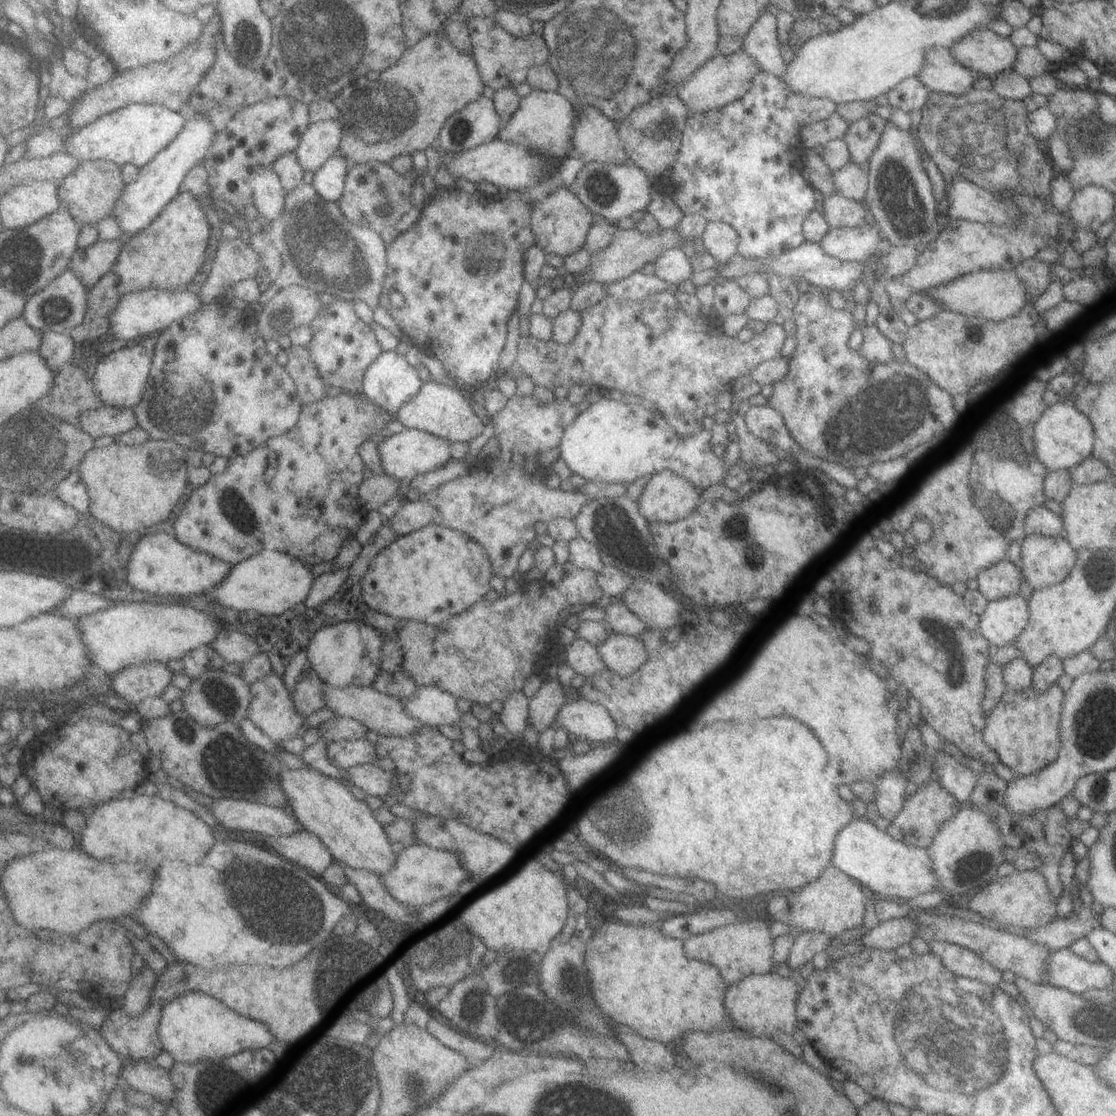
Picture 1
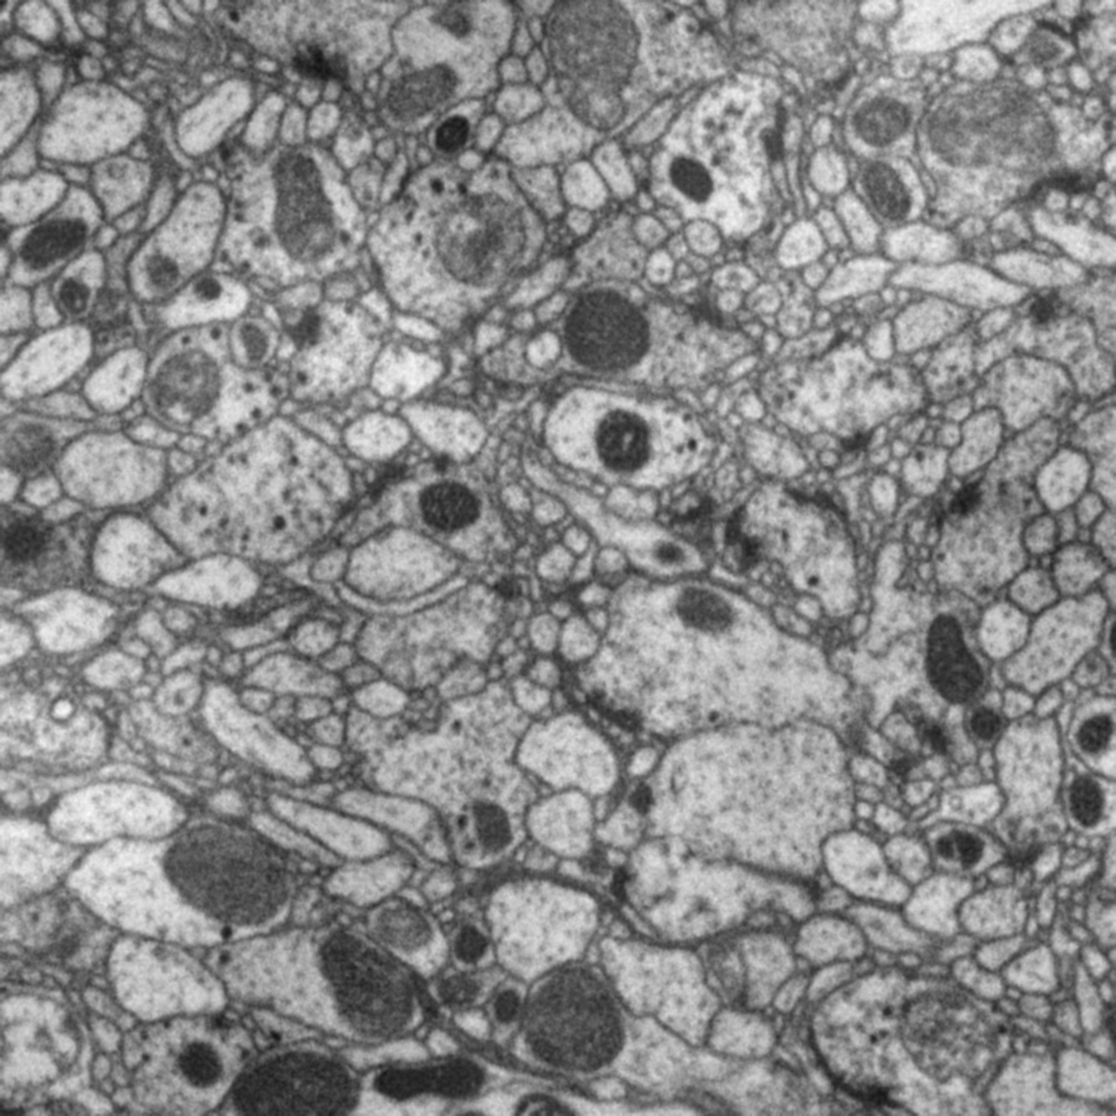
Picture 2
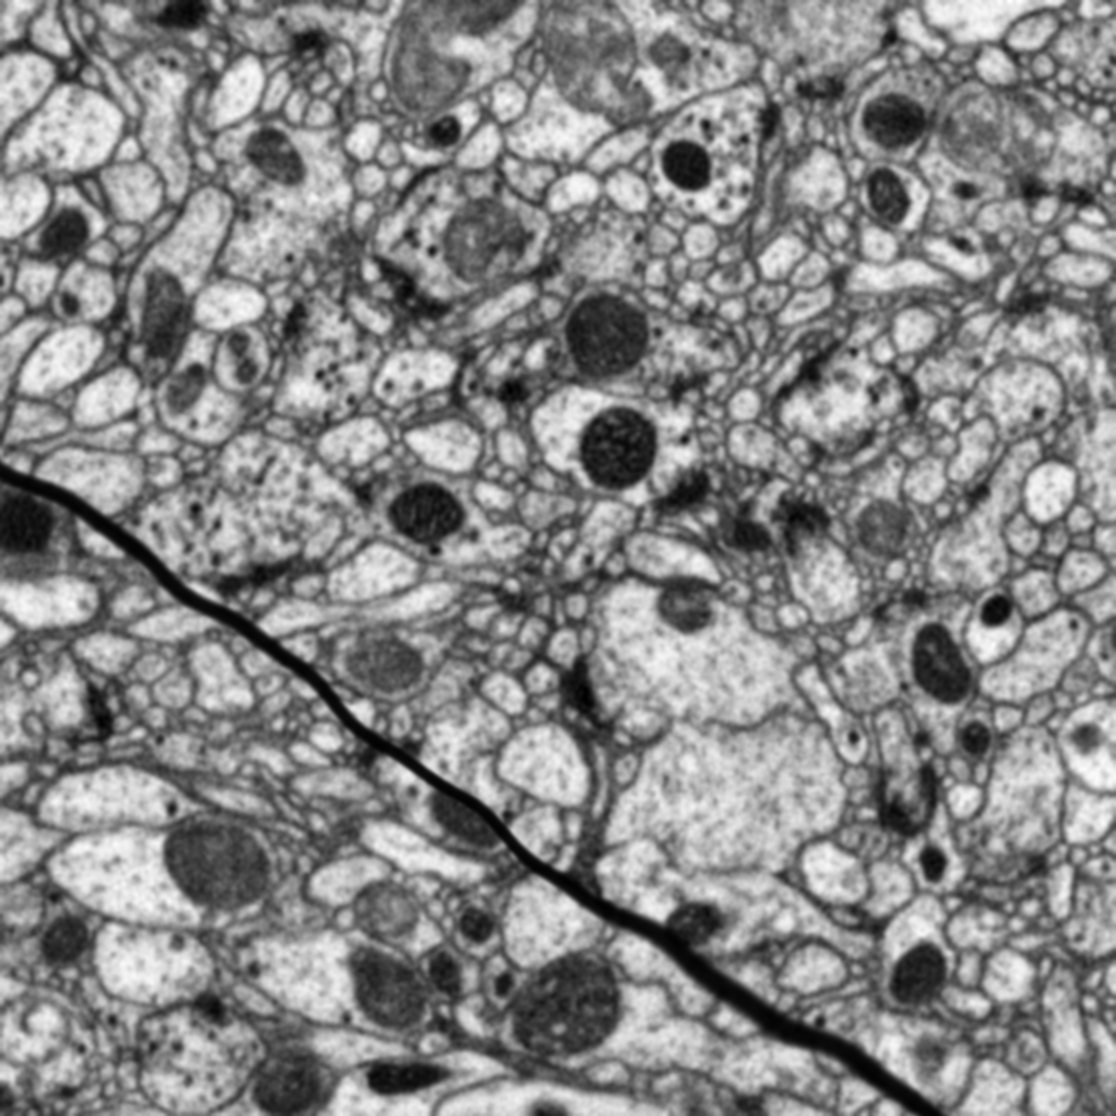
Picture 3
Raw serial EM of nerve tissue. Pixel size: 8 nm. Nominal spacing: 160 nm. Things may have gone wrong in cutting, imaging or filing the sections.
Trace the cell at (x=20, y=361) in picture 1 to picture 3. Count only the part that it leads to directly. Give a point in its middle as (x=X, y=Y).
(x=66, y=357)

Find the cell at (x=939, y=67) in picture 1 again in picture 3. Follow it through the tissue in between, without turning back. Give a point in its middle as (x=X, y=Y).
(x=993, y=66)

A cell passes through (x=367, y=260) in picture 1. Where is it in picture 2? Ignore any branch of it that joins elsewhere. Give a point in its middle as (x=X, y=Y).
(x=292, y=216)

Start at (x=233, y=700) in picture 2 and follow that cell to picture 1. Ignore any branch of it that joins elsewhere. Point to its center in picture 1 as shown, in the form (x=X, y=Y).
(x=349, y=828)

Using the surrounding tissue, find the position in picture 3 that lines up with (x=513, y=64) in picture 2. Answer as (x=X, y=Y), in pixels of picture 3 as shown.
(x=512, y=66)

